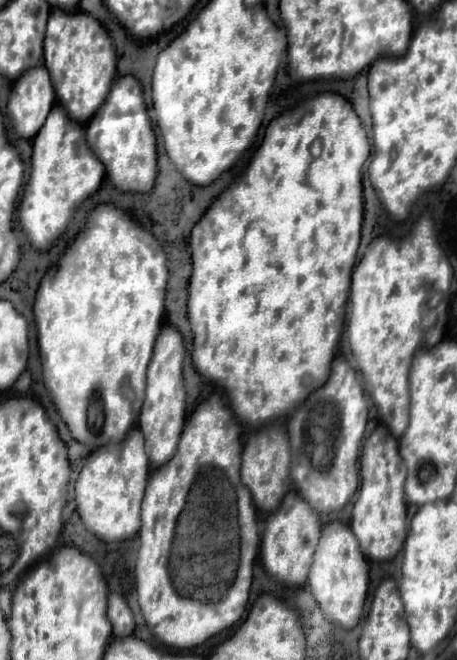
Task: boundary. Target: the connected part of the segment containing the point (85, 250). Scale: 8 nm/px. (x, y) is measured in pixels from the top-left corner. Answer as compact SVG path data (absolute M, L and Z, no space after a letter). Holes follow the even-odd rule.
M99 206L91 212L87 228L75 238L69 250L63 254L59 268L51 268L35 298L35 322L39 332L39 356L43 364L43 382L57 406L61 418L69 426L73 438L89 448L101 448L109 442L121 442L135 426L143 400L145 400L145 372L153 354L155 338L163 326L163 304L167 286L167 258L159 242L143 230L135 220L113 206ZM123 386L129 386L133 398L123 394ZM99 396L105 402L103 428L89 428L89 402Z

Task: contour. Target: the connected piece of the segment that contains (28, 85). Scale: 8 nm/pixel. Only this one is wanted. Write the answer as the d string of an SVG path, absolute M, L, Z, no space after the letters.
M35 66L25 72L11 90L9 118L19 138L31 140L45 124L49 110L55 106L55 90L45 66Z

